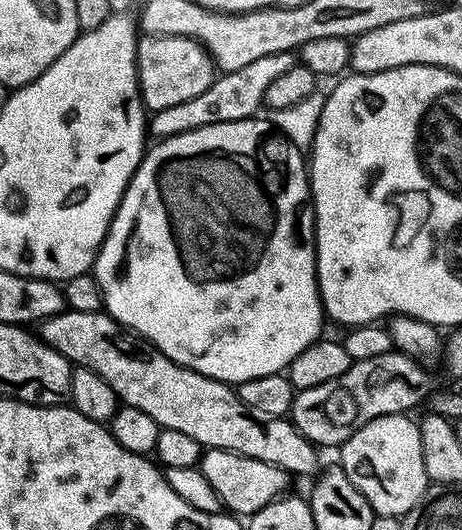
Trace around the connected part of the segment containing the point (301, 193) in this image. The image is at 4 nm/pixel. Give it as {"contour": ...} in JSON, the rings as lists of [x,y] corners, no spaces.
{"contour":[[[263,116],[193,128],[193,132],[181,132],[172,138],[156,141],[154,145],[152,150],[150,147],[144,153],[125,188],[115,218],[95,258],[93,273],[103,293],[103,310],[140,338],[152,342],[161,353],[169,356],[169,360],[222,382],[238,384],[257,380],[257,376],[286,371],[305,348],[320,341],[322,334],[319,333],[325,323],[319,281],[315,275],[315,211],[311,205],[309,166],[304,151],[298,150]]]}

